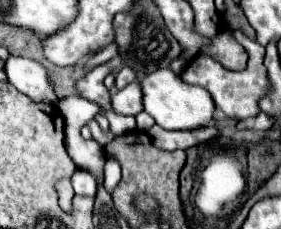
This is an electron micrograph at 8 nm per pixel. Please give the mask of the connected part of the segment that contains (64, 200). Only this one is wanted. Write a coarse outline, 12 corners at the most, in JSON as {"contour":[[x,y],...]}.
{"contour":[[70,178],[56,182],[58,202],[62,210],[70,210],[74,197]]}

